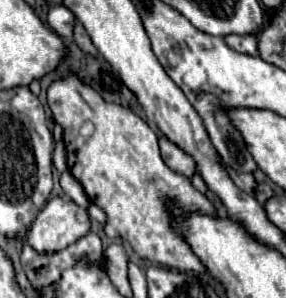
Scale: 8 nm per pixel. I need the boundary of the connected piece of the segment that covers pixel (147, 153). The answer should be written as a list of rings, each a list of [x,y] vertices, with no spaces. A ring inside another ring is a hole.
[[[75,72],[51,82],[47,88],[47,104],[53,112],[53,120],[63,126],[71,174],[83,186],[89,200],[107,216],[103,226],[105,236],[127,240],[141,258],[151,262],[177,268],[181,272],[203,272],[205,268],[191,248],[169,228],[165,198],[175,198],[175,202],[185,206],[185,210],[199,212],[215,212],[213,204],[191,184],[187,176],[171,170],[163,162],[157,136],[149,124],[129,108],[105,102],[101,94],[87,86]],[[85,120],[95,126],[95,132],[89,138],[79,134]]]

